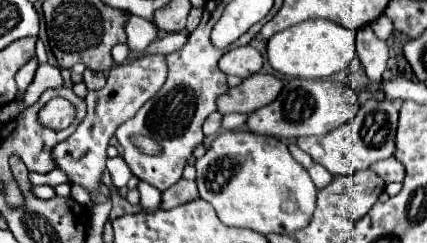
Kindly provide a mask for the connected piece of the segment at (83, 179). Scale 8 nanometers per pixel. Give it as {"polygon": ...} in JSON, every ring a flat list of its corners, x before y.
{"polygon":[[146,56,128,66,114,66,108,72,106,86,102,90,88,92,86,96,88,112,84,120,68,140,60,142,60,146,52,150,56,166,68,174,70,182,78,182,90,194,98,194,100,176,106,170,106,148,110,138,114,136,120,122,126,122,128,118,132,118,140,110,140,106,144,106,144,102,152,98,156,90,162,88,166,80,166,72,168,68,166,68,164,56]]}

